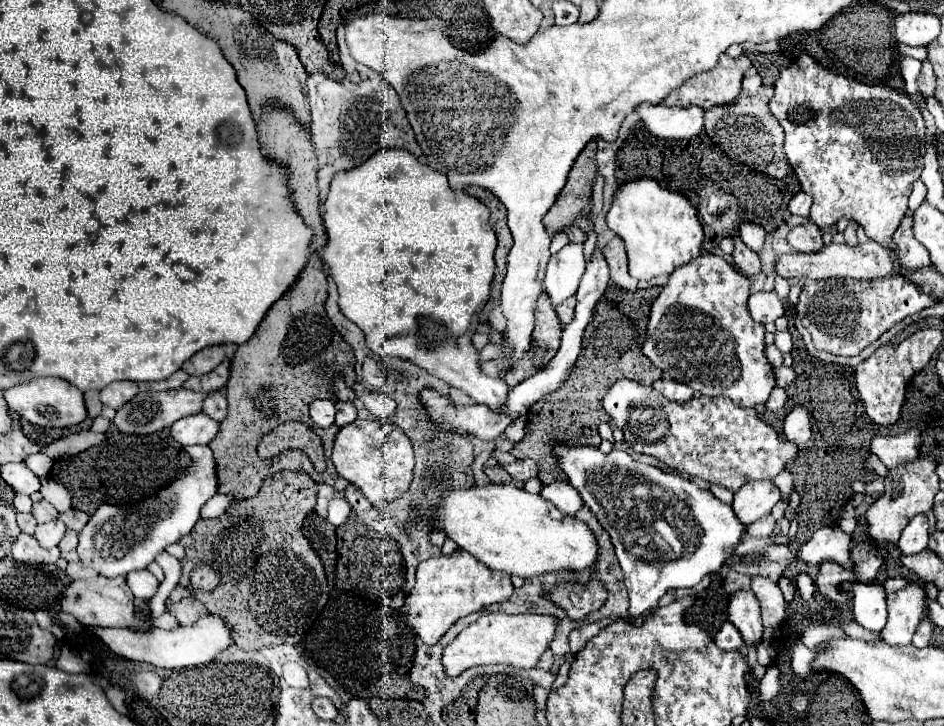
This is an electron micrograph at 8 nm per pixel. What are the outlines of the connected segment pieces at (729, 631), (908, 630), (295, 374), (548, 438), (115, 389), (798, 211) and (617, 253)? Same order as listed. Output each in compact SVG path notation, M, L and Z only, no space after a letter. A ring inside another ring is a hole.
M724 623L722 629L716 633L714 641L716 641L722 649L734 649L734 651L744 643L742 637L740 637L740 633L738 633L738 629L736 629L732 623Z
M908 585L906 589L890 593L886 597L888 621L880 631L882 641L890 645L910 645L924 613L924 601L926 595L918 585Z
M312 253L310 255L310 261L308 261L308 267L304 269L302 277L298 279L298 283L290 289L290 293L286 293L286 297L280 299L280 303L276 303L270 313L264 317L262 325L258 327L258 331L244 343L238 347L238 351L234 353L232 357L232 365L230 365L230 381L228 381L228 415L226 419L222 421L220 425L220 431L216 433L216 437L208 443L208 447L214 451L214 457L218 461L218 491L220 493L228 493L232 491L238 499L248 499L248 497L254 497L262 485L262 481L268 477L268 475L276 475L278 471L282 469L302 469L306 473L310 473L310 477L316 481L316 483L326 483L330 487L334 487L336 491L344 491L348 487L348 481L344 477L340 477L332 465L332 447L333 440L339 428L335 425L321 429L316 428L315 425L312 429L315 429L316 434L321 438L323 443L324 454L326 458L326 471L324 473L316 473L312 469L312 463L308 459L300 459L296 457L296 451L294 451L294 457L288 453L286 455L280 455L280 461L262 461L258 455L256 455L256 447L258 443L262 441L264 435L268 435L272 429L278 427L278 423L284 423L284 421L302 421L302 423L312 423L310 421L310 413L308 413L308 407L312 401L316 399L334 399L334 395L330 395L326 389L324 389L324 383L322 383L322 377L318 375L320 371L320 365L326 363L326 365L332 365L336 369L340 369L346 377L346 385L348 387L354 387L356 383L356 373L354 373L354 363L356 359L352 347L342 339L342 335L336 331L336 327L332 325L332 321L328 319L326 315L326 303L328 299L328 283L326 283L326 273L322 269L322 261ZM260 389L272 389L274 391L274 403L278 405L278 421L262 421L262 417L258 417L258 409L254 409L254 397L260 393Z
M570 373L568 381L554 393L548 393L540 401L532 405L528 411L528 423L526 423L526 435L522 441L514 443L512 455L516 459L534 459L540 467L540 481L552 483L552 481L566 481L566 475L558 467L558 459L552 457L552 445L554 441L566 441L572 445L600 445L600 433L598 425L608 423L610 415L602 409L602 397L610 385L604 385L596 375L590 373ZM584 429L590 429L590 435L584 435Z
M114 381L100 391L100 399L104 405L112 409L120 409L138 393L138 385L134 381Z
M796 193L790 203L788 203L788 209L792 215L800 215L800 217L808 217L810 213L810 205L812 205L812 197L806 195L806 193Z
M614 237L612 241L608 241L604 245L604 259L610 267L610 279L622 287L622 289L628 289L628 291L636 291L638 287L638 281L630 277L628 273L628 259L626 259L626 251L624 251L624 245L622 245L622 239L620 237Z

